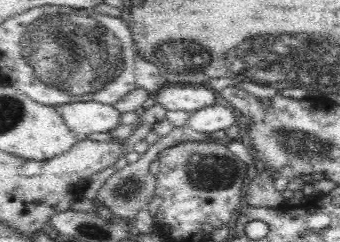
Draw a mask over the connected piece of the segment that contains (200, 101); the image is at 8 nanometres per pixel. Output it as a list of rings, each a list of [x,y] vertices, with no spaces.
[[[168,85],[158,94],[151,97],[149,103],[160,103],[168,112],[182,111],[191,114],[202,108],[216,105],[217,99],[215,92],[210,87],[202,85]]]

